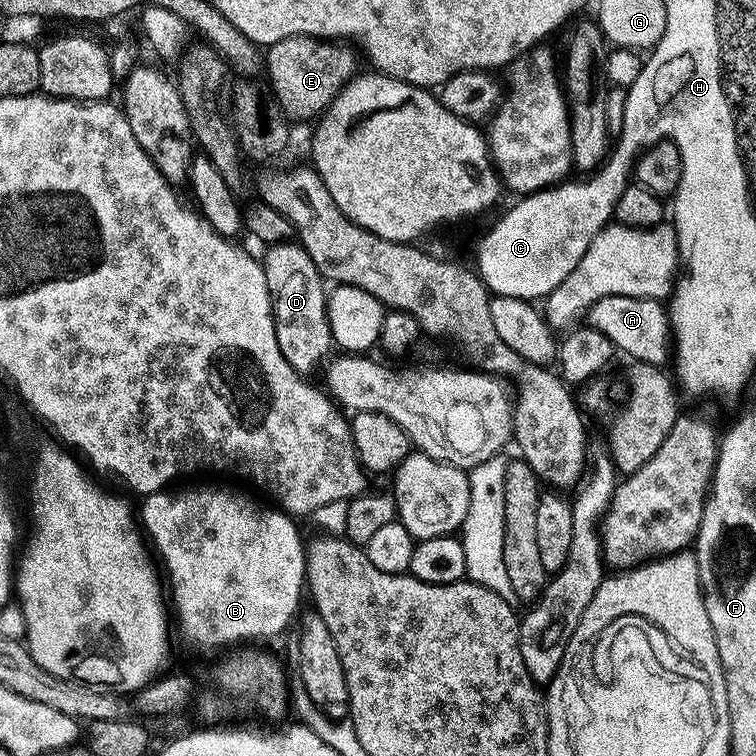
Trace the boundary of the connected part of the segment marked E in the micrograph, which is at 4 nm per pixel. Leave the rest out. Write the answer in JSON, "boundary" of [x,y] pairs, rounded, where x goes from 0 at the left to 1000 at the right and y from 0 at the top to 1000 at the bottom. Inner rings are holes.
{"boundary":[[[382,48],[353,62],[349,90],[372,152],[384,161],[422,155],[440,128],[470,101],[470,65],[455,56],[417,48]]]}

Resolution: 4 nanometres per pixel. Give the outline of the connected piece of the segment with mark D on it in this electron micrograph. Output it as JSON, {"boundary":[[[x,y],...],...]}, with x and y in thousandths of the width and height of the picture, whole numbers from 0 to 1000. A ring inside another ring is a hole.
{"boundary":[[[396,320],[362,323],[351,333],[354,335],[347,339],[347,348],[352,362],[352,378],[360,396],[360,419],[368,447],[368,463],[373,463],[373,474],[384,479],[390,492],[409,495],[407,492],[422,484],[423,475],[426,481],[442,460],[433,421],[435,388],[431,381],[429,386],[431,372],[415,352],[402,324]]]}

